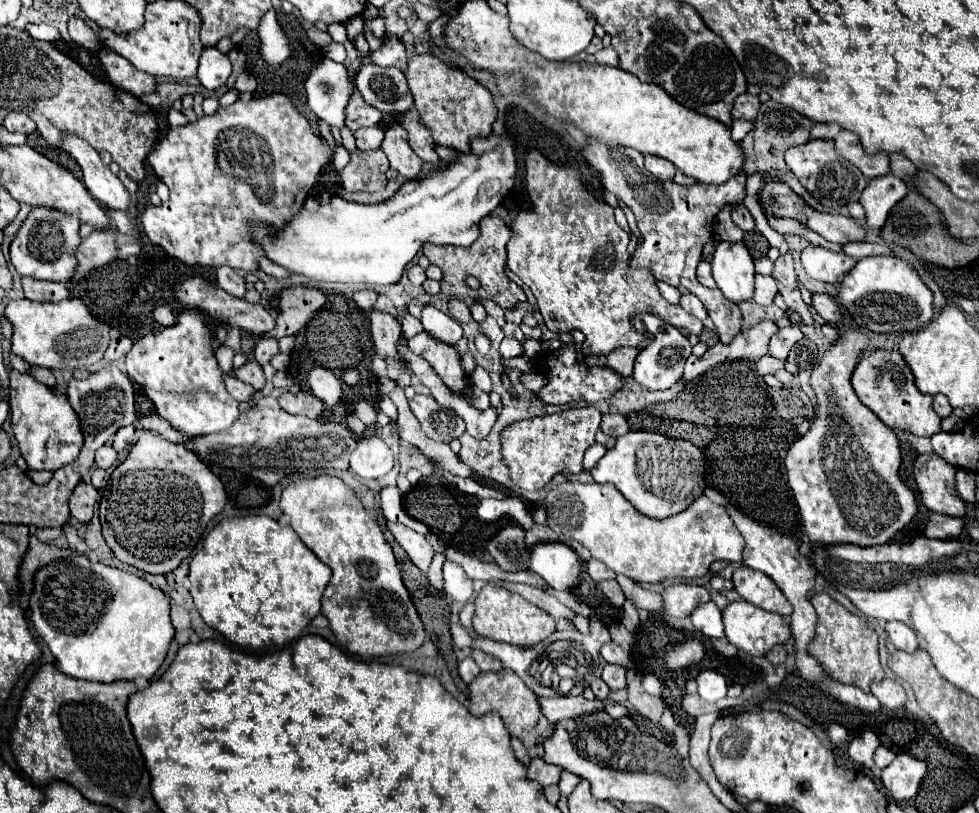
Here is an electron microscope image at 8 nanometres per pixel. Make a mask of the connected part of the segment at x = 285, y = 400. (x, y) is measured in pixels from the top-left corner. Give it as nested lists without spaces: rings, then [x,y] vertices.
[[[286,392],[278,398],[280,408],[290,414],[302,414],[308,418],[320,418],[324,412],[324,404],[312,392]]]

